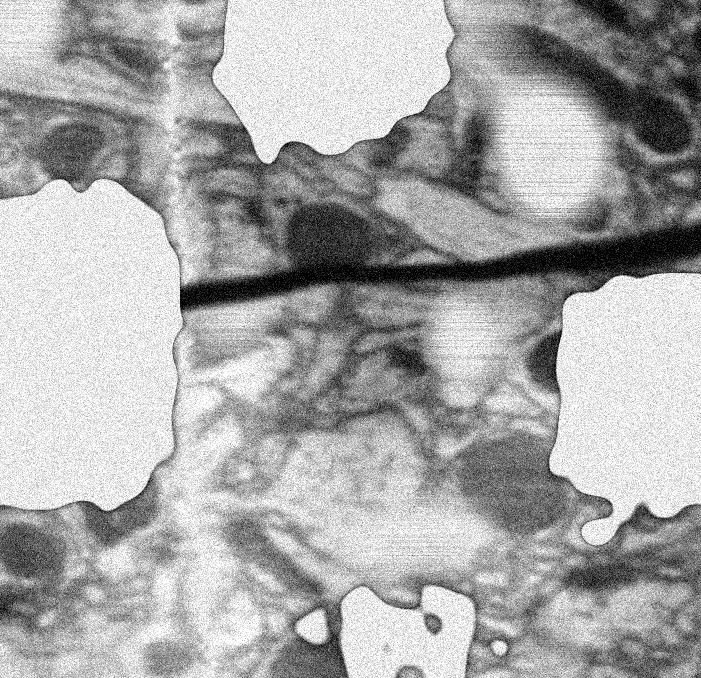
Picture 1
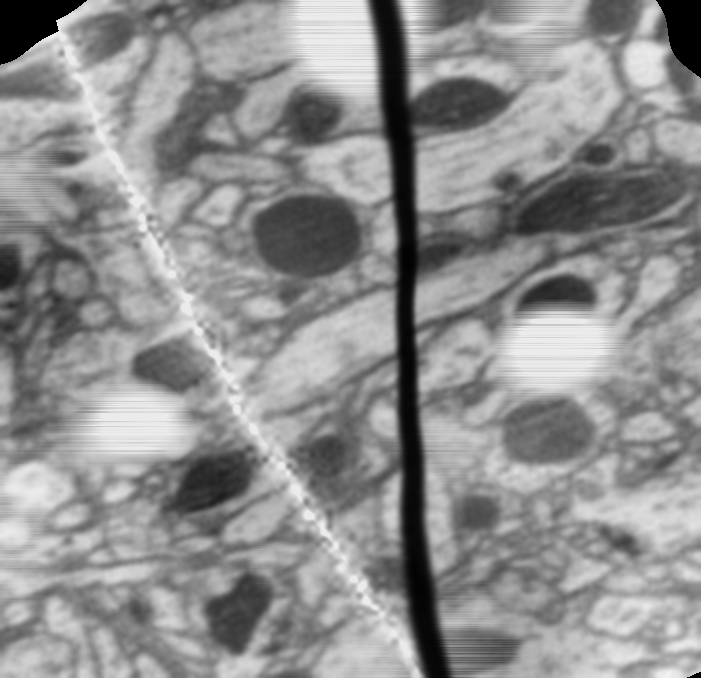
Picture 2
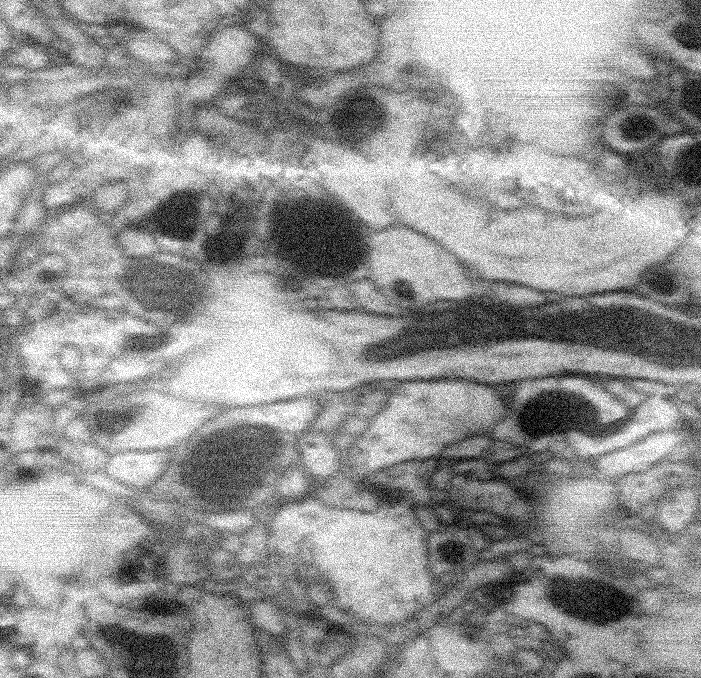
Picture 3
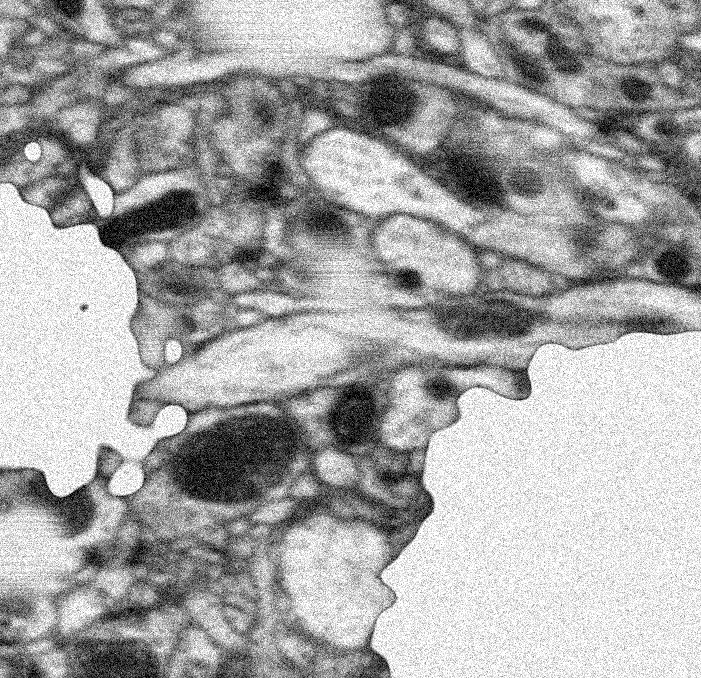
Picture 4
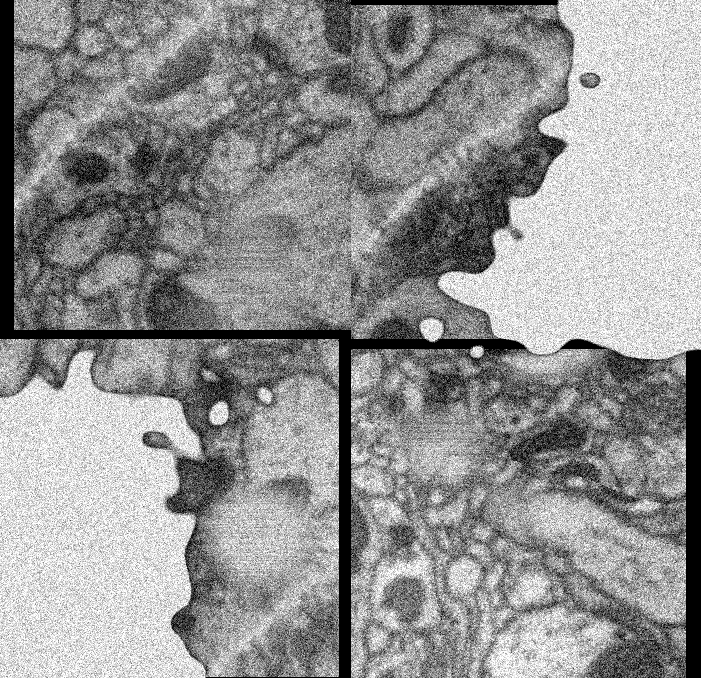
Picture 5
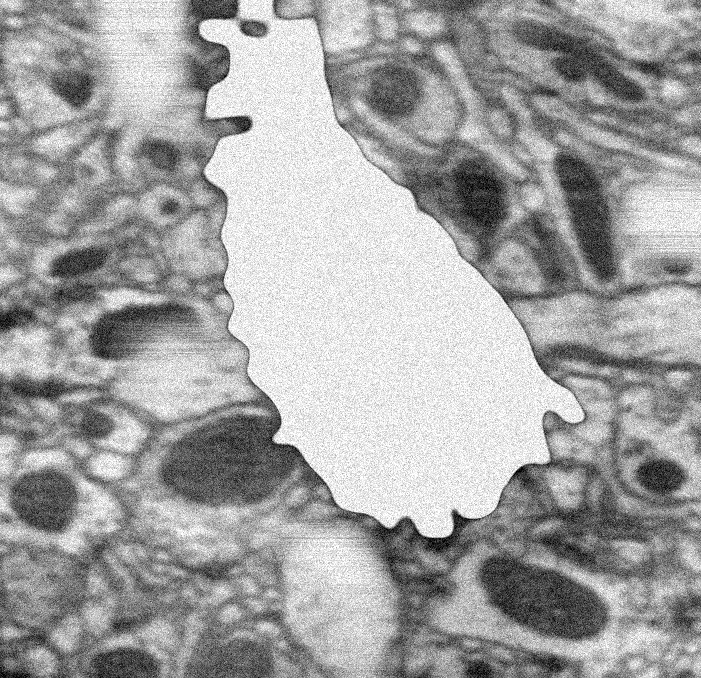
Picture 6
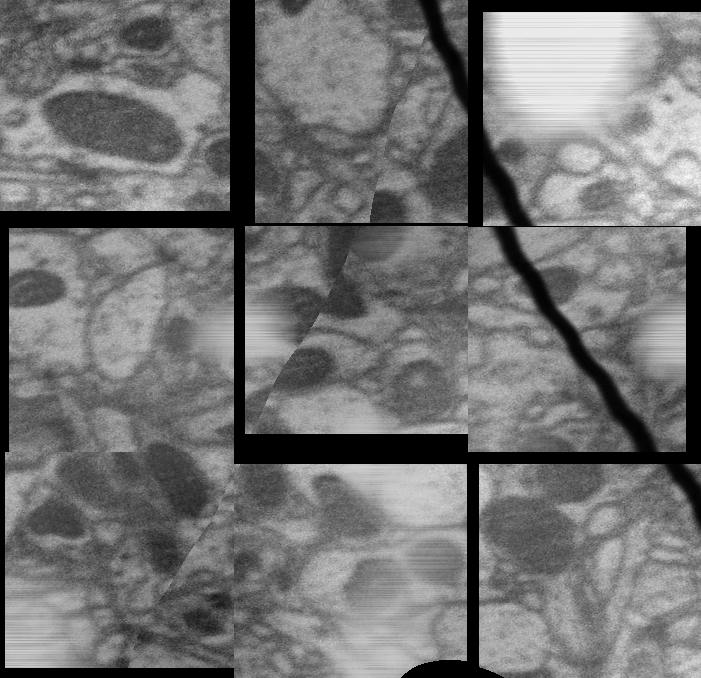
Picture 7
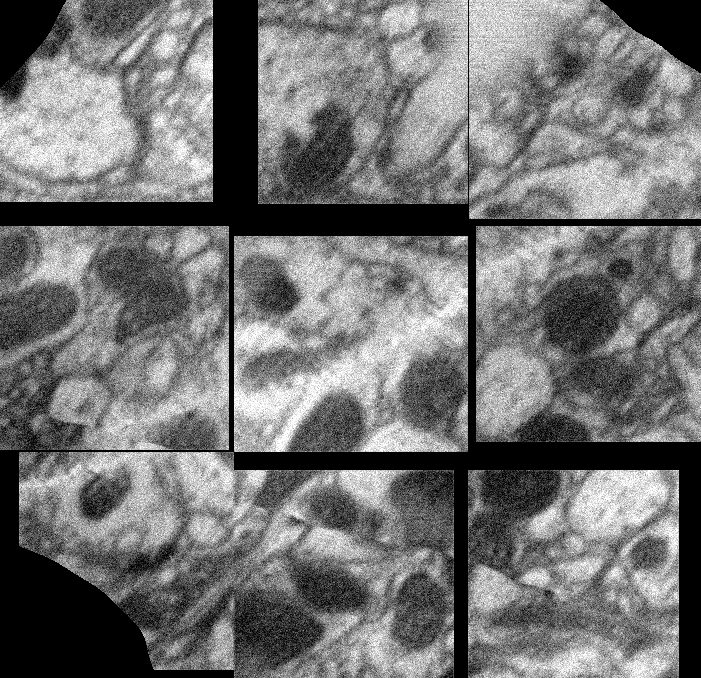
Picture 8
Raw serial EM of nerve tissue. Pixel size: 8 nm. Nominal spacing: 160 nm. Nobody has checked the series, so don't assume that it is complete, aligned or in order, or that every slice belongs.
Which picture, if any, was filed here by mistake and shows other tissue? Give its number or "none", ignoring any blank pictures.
5

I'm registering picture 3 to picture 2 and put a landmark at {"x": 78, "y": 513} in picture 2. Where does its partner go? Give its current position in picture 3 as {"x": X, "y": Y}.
{"x": 10, "y": 383}

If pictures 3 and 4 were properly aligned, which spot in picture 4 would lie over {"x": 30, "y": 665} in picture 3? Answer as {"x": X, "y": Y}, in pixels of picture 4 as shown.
{"x": 2, "y": 669}

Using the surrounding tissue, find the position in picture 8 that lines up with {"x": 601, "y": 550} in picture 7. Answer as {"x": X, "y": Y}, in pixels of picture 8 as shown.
{"x": 658, "y": 345}

